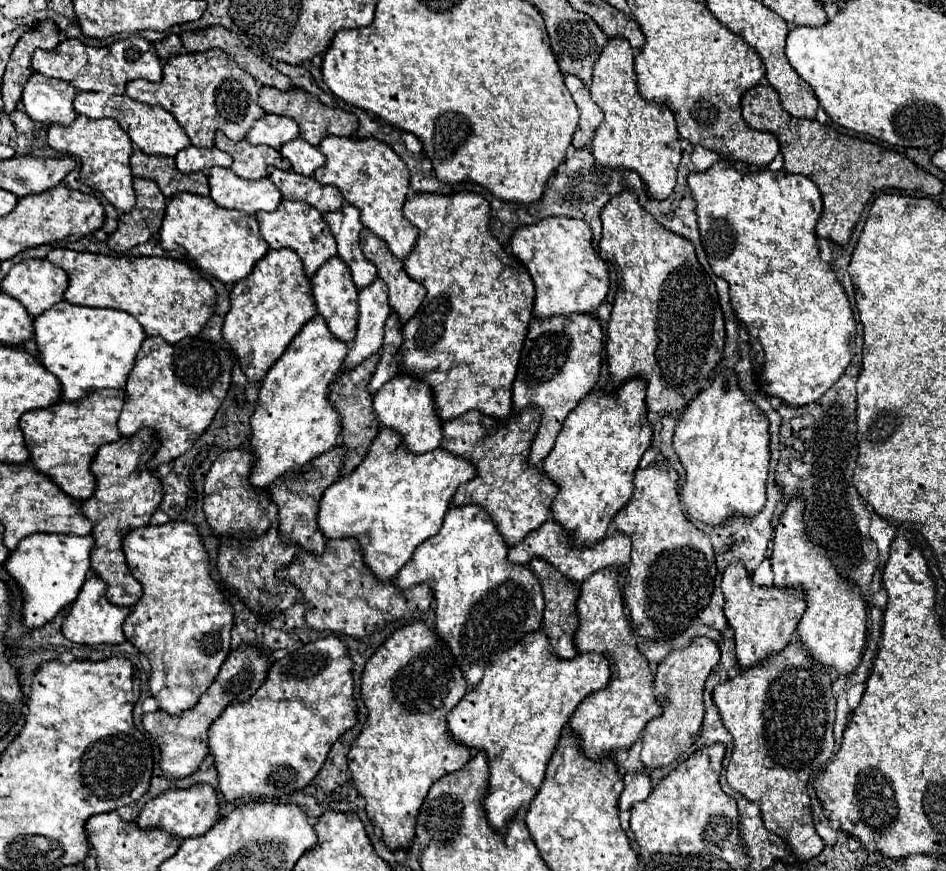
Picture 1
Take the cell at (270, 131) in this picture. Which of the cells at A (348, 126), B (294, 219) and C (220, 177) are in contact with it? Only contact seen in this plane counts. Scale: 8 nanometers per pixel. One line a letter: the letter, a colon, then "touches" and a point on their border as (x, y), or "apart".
A: touches (290, 118)
B: apart
C: apart

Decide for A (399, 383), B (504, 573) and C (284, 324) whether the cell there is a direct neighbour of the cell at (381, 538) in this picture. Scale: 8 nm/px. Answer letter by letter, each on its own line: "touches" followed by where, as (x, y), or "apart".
A: touches (402, 442)
B: touches (422, 542)
C: apart

